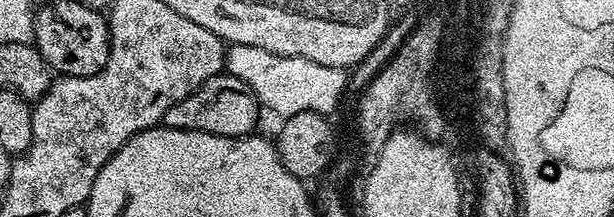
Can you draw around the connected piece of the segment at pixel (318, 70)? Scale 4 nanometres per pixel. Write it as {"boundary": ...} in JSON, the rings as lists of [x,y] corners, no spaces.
{"boundary":[[[232,44],[225,52],[225,70],[231,76],[243,80],[257,95],[258,103],[269,110],[281,114],[282,119],[295,116],[299,112],[315,112],[332,115],[332,110],[341,102],[341,93],[347,90],[346,71],[327,68],[306,58],[279,56],[251,44]]]}

